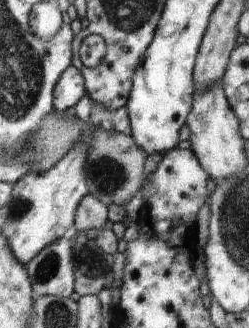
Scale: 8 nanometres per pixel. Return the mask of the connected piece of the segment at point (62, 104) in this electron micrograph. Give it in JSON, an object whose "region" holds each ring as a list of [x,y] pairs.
{"region":[[[76,66],[65,69],[55,89],[55,106],[59,112],[67,112],[87,94],[84,74]]]}

